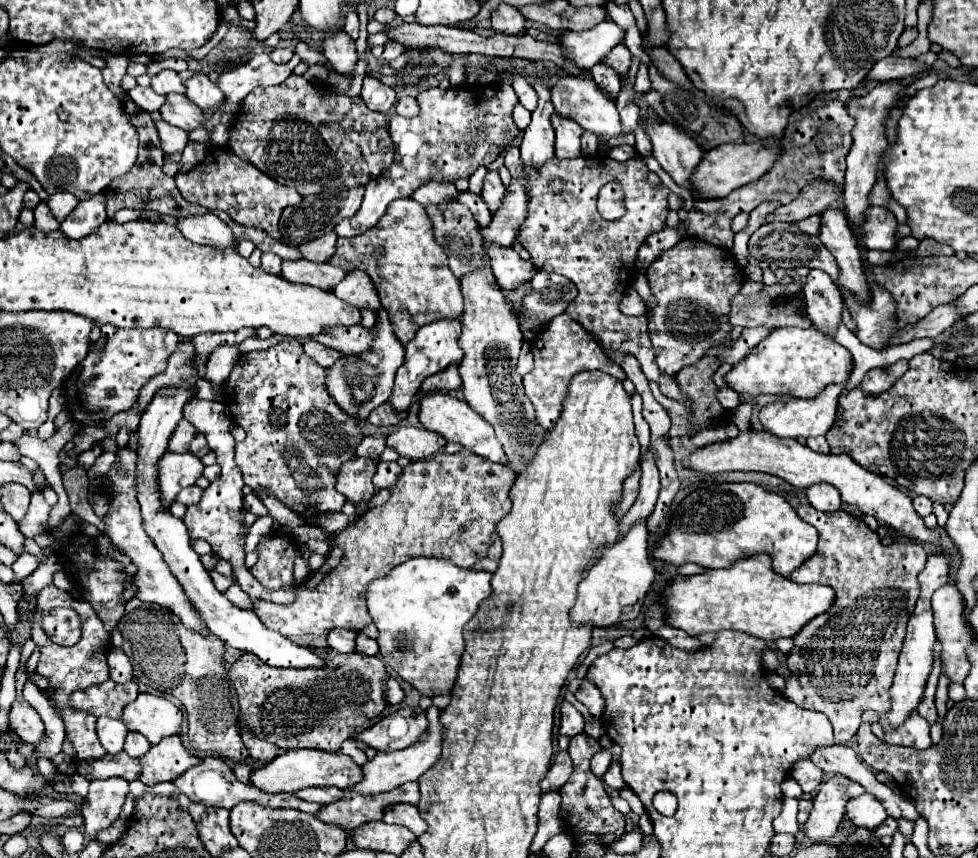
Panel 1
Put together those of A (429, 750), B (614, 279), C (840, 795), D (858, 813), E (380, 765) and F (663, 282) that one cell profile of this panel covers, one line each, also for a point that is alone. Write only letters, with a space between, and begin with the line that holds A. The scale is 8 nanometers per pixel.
A E
B
C
D
F

